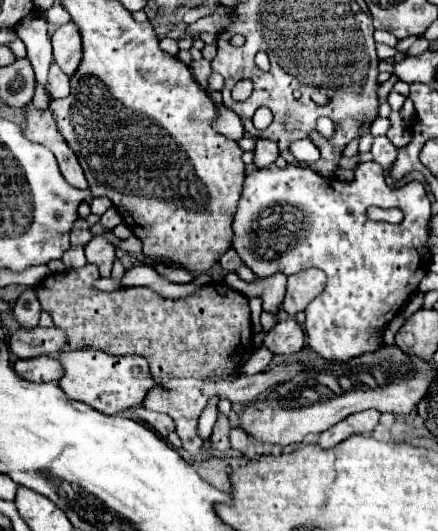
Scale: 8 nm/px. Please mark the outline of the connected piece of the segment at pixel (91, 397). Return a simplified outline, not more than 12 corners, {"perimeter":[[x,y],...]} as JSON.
{"perimeter":[[100,350],[60,354],[62,390],[102,414],[144,404],[148,362]]}

